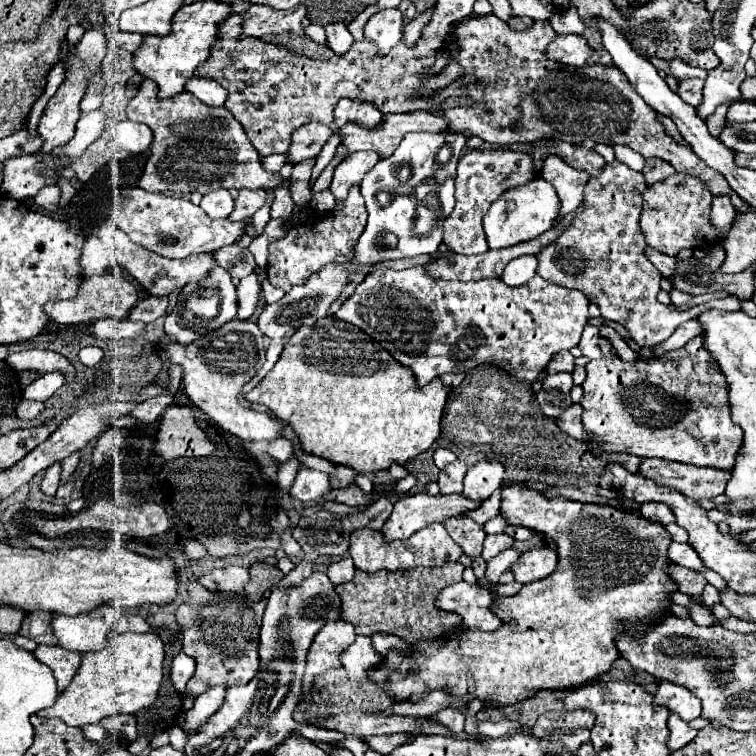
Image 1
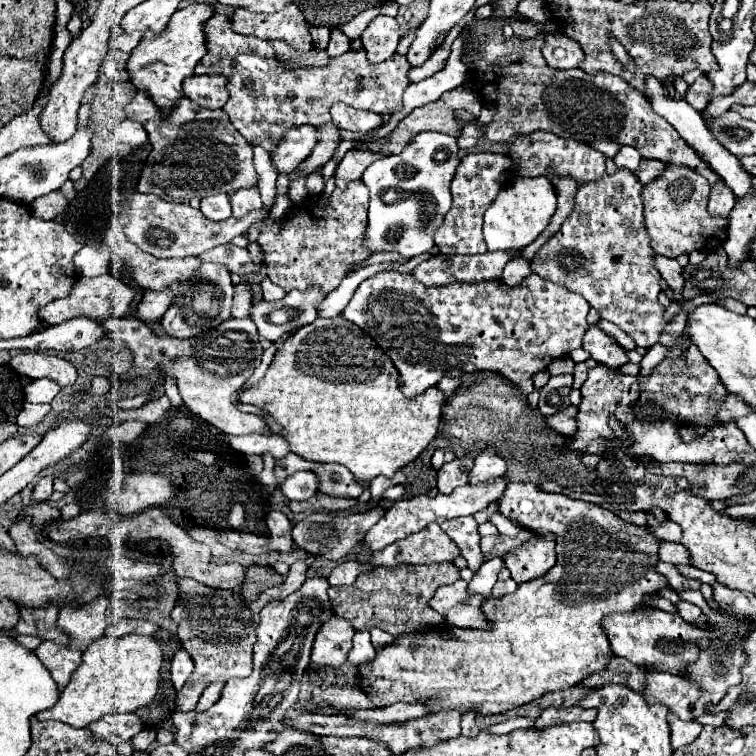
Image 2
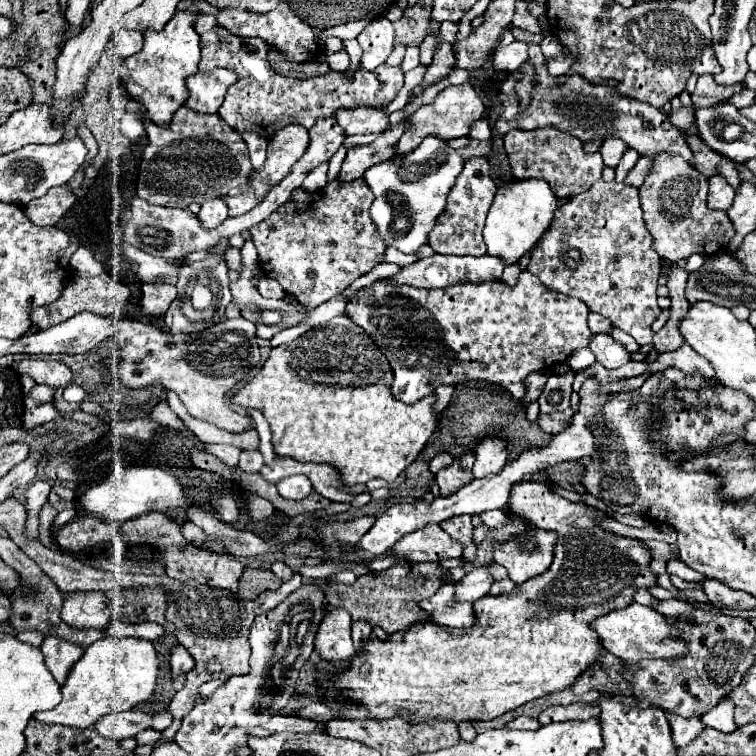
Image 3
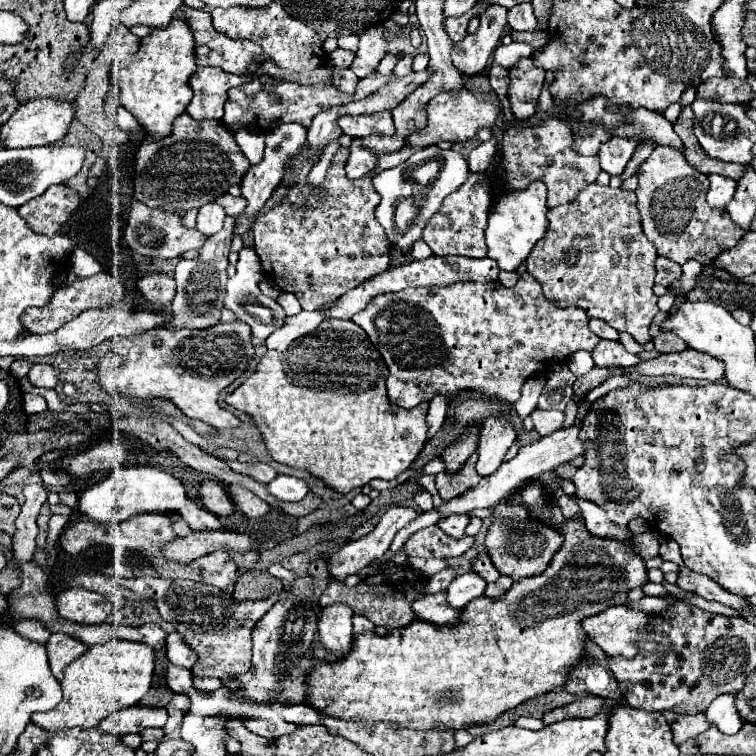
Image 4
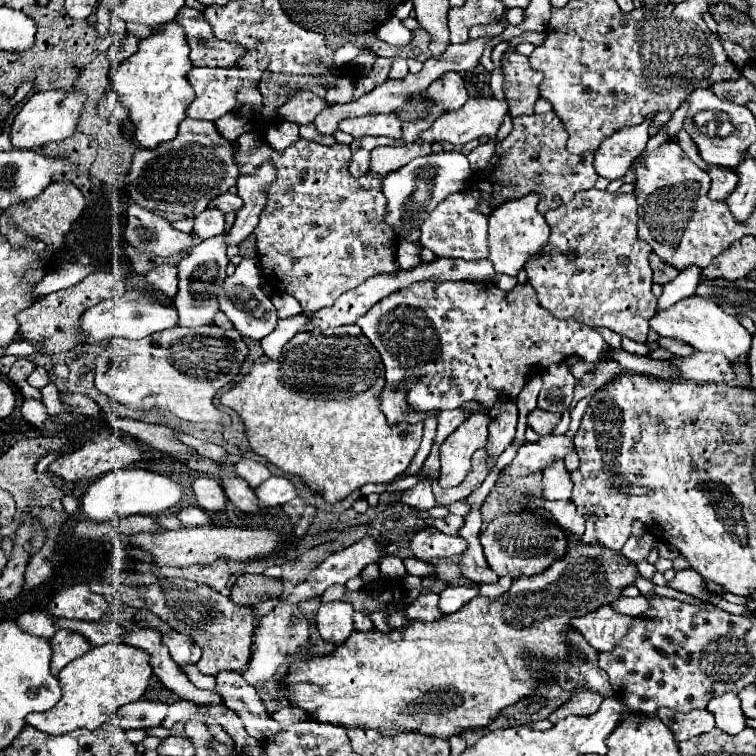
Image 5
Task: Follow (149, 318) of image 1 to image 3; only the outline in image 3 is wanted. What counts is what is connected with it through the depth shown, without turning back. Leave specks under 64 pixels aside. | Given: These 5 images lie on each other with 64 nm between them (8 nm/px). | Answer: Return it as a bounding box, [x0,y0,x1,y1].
[140,280,176,316]

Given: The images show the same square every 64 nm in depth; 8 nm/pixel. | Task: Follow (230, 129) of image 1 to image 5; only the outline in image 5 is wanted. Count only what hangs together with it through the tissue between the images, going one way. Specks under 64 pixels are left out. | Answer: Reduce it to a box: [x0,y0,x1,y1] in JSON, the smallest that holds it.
[128,118,238,216]

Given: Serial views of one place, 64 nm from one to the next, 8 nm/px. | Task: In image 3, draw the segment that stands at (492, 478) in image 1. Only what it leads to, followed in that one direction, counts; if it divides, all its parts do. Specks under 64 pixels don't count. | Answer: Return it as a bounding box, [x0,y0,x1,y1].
[474,434,508,478]

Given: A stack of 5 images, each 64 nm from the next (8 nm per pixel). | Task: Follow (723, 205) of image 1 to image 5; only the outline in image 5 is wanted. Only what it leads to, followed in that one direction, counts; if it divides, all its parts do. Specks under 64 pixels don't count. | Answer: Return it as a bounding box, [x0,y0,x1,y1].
[708,166,736,200]

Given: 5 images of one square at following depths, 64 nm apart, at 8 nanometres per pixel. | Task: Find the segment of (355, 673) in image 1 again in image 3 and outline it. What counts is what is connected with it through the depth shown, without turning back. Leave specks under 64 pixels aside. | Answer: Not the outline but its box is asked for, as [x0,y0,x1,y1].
[352,620,372,652]

